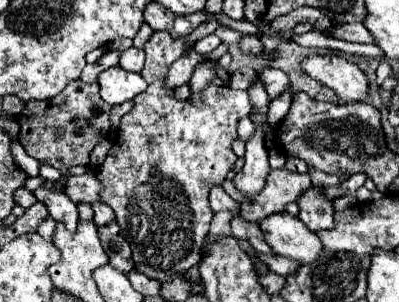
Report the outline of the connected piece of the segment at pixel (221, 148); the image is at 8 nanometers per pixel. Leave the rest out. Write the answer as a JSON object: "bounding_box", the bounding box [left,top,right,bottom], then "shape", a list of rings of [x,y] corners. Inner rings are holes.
{"bounding_box":[96,17,250,281],"shape":[[[214,17],[196,27],[190,35],[174,39],[168,31],[154,31],[152,37],[142,47],[146,53],[146,63],[142,69],[142,77],[148,83],[148,89],[132,99],[134,107],[120,121],[118,137],[114,147],[108,151],[108,157],[100,165],[96,177],[102,183],[100,199],[112,207],[116,221],[124,227],[124,239],[128,239],[132,247],[132,259],[136,263],[136,271],[156,279],[168,281],[182,269],[194,267],[202,257],[202,245],[208,235],[210,219],[214,211],[208,205],[208,191],[212,185],[220,185],[228,171],[236,163],[236,155],[230,149],[230,143],[236,139],[236,125],[240,117],[250,115],[248,107],[248,91],[228,89],[228,87],[206,87],[200,93],[200,99],[176,99],[174,91],[164,85],[164,77],[168,67],[180,59],[188,47],[192,47],[198,39],[214,33],[220,27],[220,21]]]}

